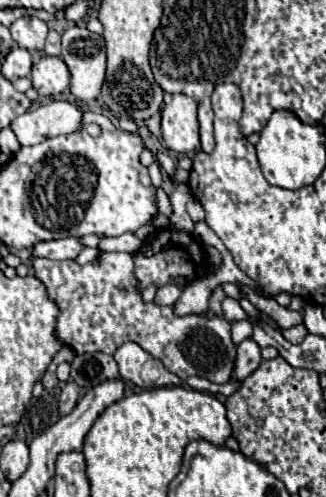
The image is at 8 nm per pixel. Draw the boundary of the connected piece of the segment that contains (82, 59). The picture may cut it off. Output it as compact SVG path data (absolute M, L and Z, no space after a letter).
M70 27L62 35L62 59L70 69L70 91L80 101L92 101L100 97L100 89L106 73L106 47L102 35L90 33L86 27Z

